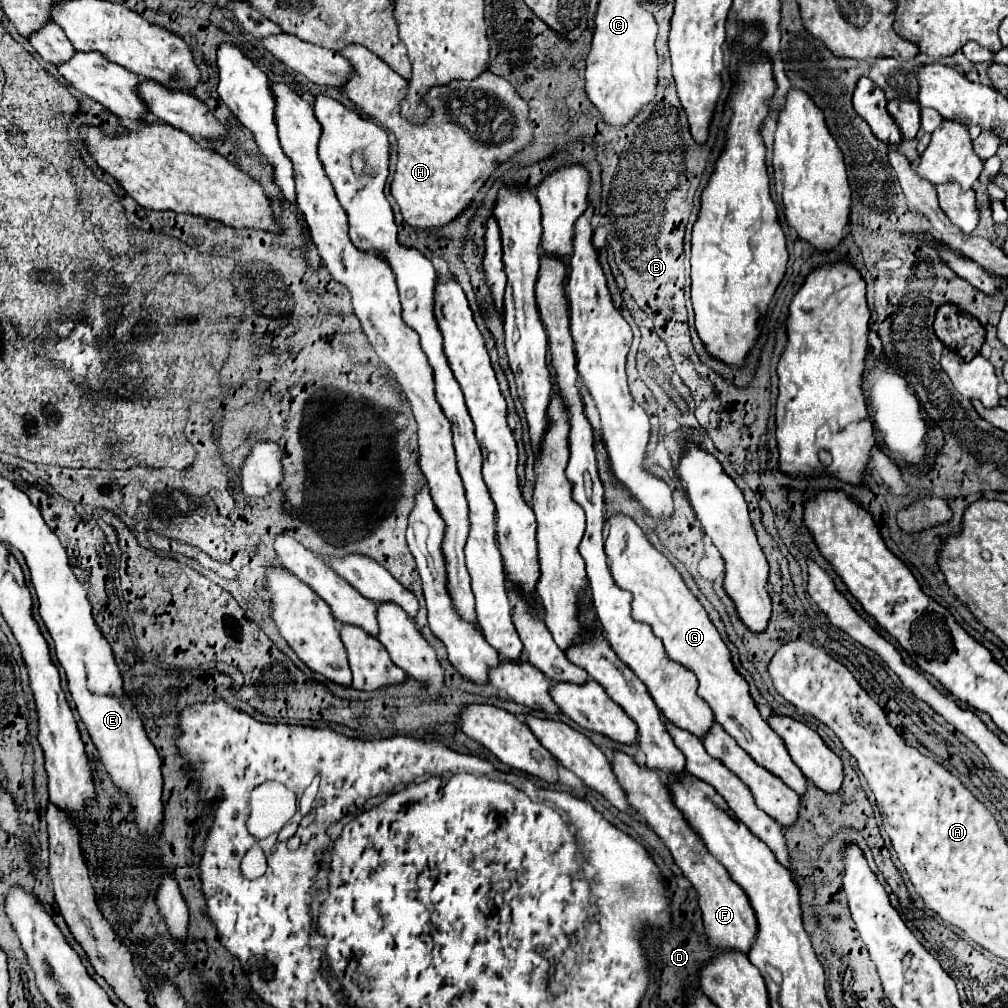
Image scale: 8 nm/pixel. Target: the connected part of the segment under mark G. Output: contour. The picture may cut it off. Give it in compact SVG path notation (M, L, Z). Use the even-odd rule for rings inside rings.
M624 515L608 519L608 537L606 537L606 555L610 563L612 577L616 585L624 591L632 593L632 617L636 621L648 623L652 633L662 639L668 659L688 667L698 677L698 695L710 705L714 711L716 723L720 723L728 735L732 735L738 745L764 769L780 777L790 789L798 795L806 793L806 777L790 759L788 749L780 735L776 735L770 725L760 717L750 693L748 683L732 665L730 651L720 639L716 627L710 623L700 601L688 591L680 573L674 565L658 553L642 529Z

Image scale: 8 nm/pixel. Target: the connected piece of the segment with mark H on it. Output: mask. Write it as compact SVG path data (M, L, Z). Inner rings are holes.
M362 45L346 47L340 53L348 57L356 69L356 77L342 87L346 97L362 107L368 117L378 119L380 125L390 129L390 133L394 133L398 139L398 165L390 193L396 199L404 221L412 227L444 227L460 217L464 209L468 209L480 187L494 173L494 169L506 163L516 151L522 151L526 145L532 143L534 129L528 121L528 103L516 93L516 89L508 81L504 81L504 77L496 77L488 71L482 73L476 81L452 81L452 85L430 89L424 97L424 103L432 107L434 115L428 119L426 125L420 125L400 115L404 99L404 79L398 73L394 73L384 61L380 61L372 51L364 49Z

